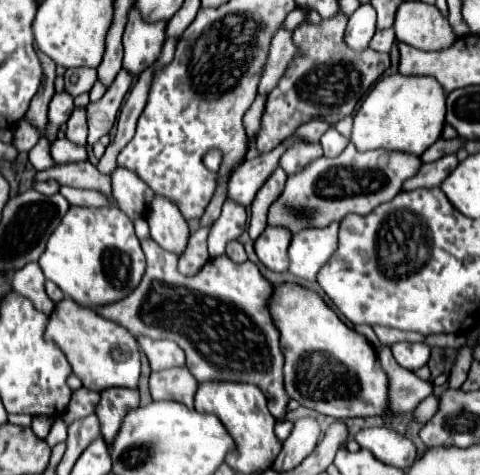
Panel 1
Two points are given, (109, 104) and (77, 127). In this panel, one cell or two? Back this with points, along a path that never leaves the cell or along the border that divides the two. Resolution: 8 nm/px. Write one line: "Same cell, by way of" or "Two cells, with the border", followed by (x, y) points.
Two cells, with the border (87, 106), (87, 144)

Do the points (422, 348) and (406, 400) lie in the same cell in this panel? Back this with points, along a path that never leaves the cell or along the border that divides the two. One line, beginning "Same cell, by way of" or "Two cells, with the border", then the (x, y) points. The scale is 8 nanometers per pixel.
Two cells, with the border (390, 346), (396, 363), (400, 367), (414, 372)

